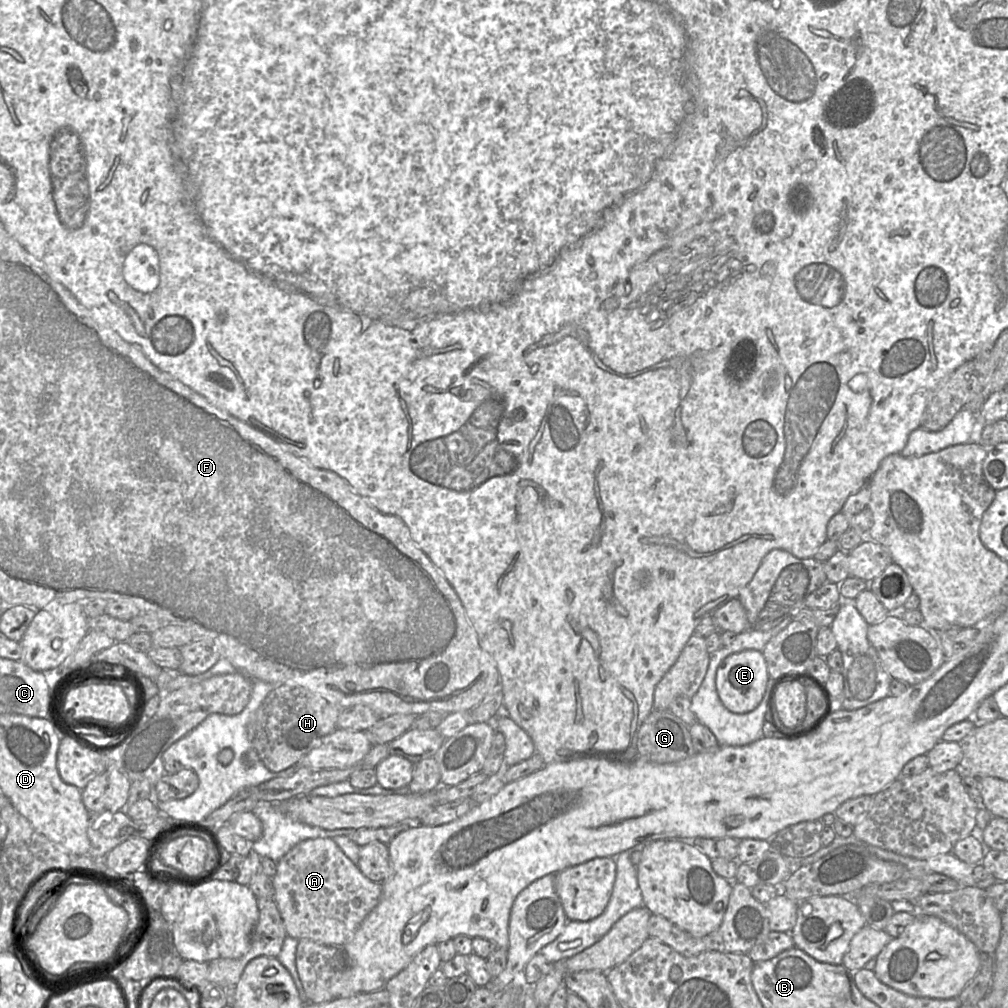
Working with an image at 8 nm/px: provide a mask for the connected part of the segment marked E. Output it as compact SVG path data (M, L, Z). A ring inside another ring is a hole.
M744 650L725 658L717 669L716 690L722 704L732 713L748 713L760 704L768 684L769 675L763 653Z

